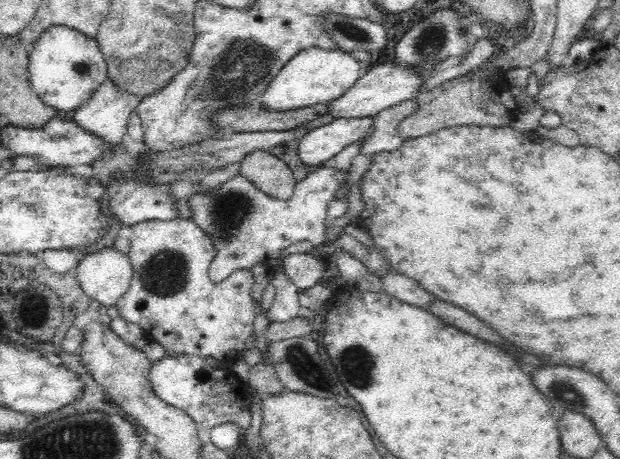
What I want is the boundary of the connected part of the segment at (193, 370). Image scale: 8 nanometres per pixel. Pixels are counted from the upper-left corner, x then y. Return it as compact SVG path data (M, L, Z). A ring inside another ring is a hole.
M168 354L152 364L149 380L152 391L162 401L184 410L194 420L199 436L203 439L206 439L212 427L220 423L235 423L243 431L250 427L248 384L243 383L233 371L214 369L202 357Z

